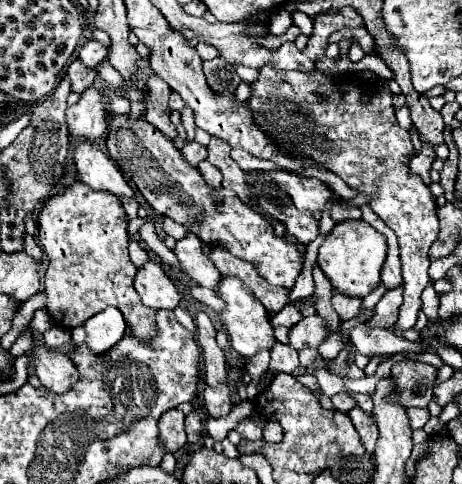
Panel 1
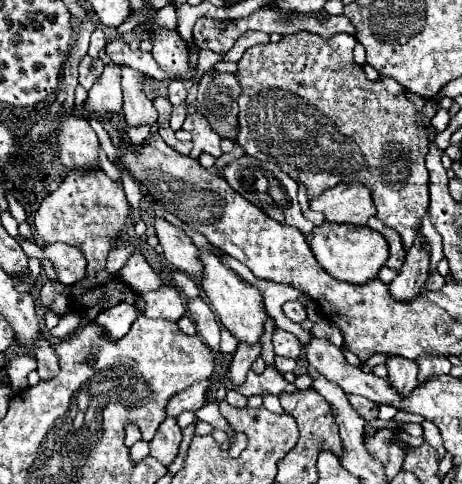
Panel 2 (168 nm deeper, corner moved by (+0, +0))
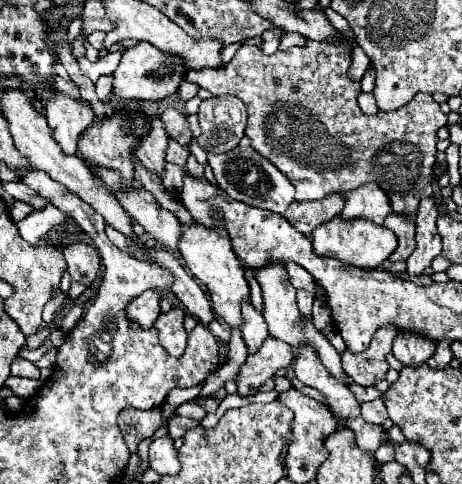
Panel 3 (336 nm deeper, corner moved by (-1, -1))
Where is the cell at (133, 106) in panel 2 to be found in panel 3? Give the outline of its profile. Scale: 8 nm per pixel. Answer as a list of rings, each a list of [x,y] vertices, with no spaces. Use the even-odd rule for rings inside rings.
[[[151,118],[149,134],[141,140],[137,148],[137,158],[141,160],[145,170],[159,176],[159,180],[163,180],[165,172],[165,146],[167,146],[167,134],[163,122],[159,118]]]

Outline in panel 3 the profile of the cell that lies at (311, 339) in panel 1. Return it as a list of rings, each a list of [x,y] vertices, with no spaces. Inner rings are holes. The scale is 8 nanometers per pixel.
[[[267,338],[263,346],[247,356],[245,366],[237,374],[237,390],[241,396],[253,396],[267,378],[271,378],[279,368],[287,368],[293,362],[293,348],[277,338]]]

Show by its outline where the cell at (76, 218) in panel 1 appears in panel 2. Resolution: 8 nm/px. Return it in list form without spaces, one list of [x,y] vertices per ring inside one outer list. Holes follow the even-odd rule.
[[[74,169],[68,171],[60,187],[48,193],[40,201],[38,211],[34,213],[34,231],[42,237],[46,245],[58,243],[58,241],[74,245],[76,249],[84,253],[88,267],[86,267],[84,279],[74,285],[64,285],[60,281],[44,283],[40,289],[40,299],[44,307],[50,307],[58,293],[66,295],[74,311],[86,311],[92,307],[108,309],[112,305],[118,305],[120,301],[130,305],[138,303],[138,295],[118,275],[106,271],[106,255],[120,241],[128,217],[130,217],[130,205],[126,201],[126,195],[120,183],[106,177],[104,171],[94,171],[94,173],[92,171],[84,173]]]

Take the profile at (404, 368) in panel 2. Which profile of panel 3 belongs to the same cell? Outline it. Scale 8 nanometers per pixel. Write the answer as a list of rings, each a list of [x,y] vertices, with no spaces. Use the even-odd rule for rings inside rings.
[[[397,334],[393,342],[393,356],[405,366],[419,366],[427,362],[437,348],[437,342],[425,342],[425,338],[413,338],[413,334]]]

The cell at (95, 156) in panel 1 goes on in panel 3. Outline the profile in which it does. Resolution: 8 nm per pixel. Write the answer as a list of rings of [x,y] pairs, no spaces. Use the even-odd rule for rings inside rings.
[[[61,92],[45,102],[45,116],[53,130],[53,138],[65,154],[77,154],[77,140],[95,118],[93,110],[83,100]]]

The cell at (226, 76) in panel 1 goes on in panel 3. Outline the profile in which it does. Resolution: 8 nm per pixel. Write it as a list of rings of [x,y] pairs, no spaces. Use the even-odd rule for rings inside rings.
[[[235,96],[203,100],[199,108],[199,124],[203,132],[197,138],[197,144],[205,152],[229,152],[245,136],[247,110]]]

